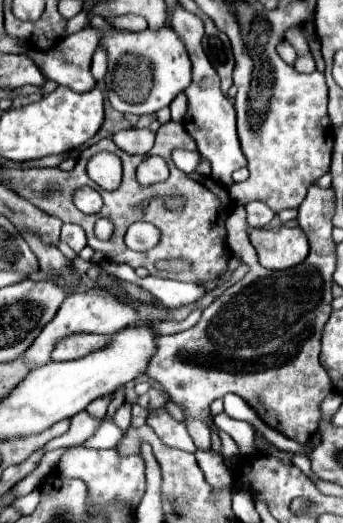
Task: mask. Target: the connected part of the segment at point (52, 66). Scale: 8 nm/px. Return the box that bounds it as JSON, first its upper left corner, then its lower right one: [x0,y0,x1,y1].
[27,26,99,94]

